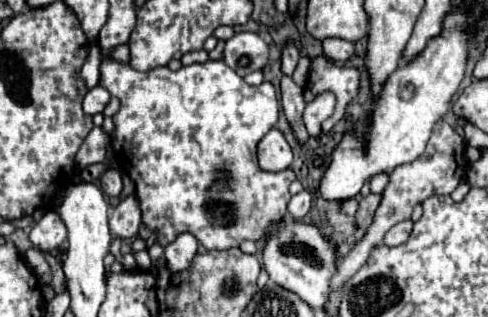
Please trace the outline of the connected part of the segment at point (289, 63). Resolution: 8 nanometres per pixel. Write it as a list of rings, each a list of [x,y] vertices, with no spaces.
[[[289,42],[284,45],[282,49],[282,73],[284,75],[292,75],[296,65],[298,65],[298,59],[300,59],[300,53],[298,53],[298,47],[294,43]]]

